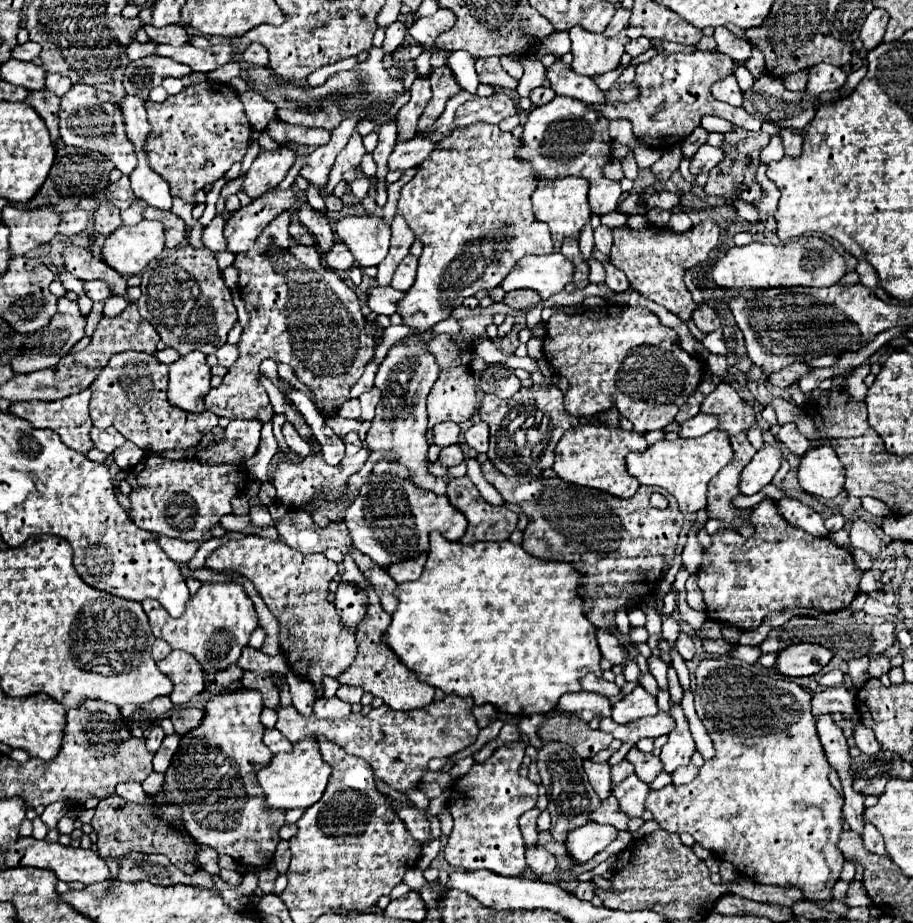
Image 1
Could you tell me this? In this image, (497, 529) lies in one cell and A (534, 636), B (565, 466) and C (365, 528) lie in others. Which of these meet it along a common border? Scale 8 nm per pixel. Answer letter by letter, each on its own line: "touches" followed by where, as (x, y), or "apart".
A: touches (483, 541)
B: apart
C: touches (458, 511)

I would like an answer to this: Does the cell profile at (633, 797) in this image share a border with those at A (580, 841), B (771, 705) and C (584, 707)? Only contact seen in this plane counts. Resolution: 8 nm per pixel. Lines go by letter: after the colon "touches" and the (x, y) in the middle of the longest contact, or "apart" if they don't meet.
A: apart
B: touches (645, 799)
C: apart

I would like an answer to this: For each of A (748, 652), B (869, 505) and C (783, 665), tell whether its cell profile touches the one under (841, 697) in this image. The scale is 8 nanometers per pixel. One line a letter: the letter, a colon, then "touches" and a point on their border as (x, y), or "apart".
A: apart
B: apart
C: apart

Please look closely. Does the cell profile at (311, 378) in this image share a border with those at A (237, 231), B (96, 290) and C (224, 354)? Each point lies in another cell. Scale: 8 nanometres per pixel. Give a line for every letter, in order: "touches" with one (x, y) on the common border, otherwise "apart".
A: touches (262, 231)
B: apart
C: touches (237, 356)

